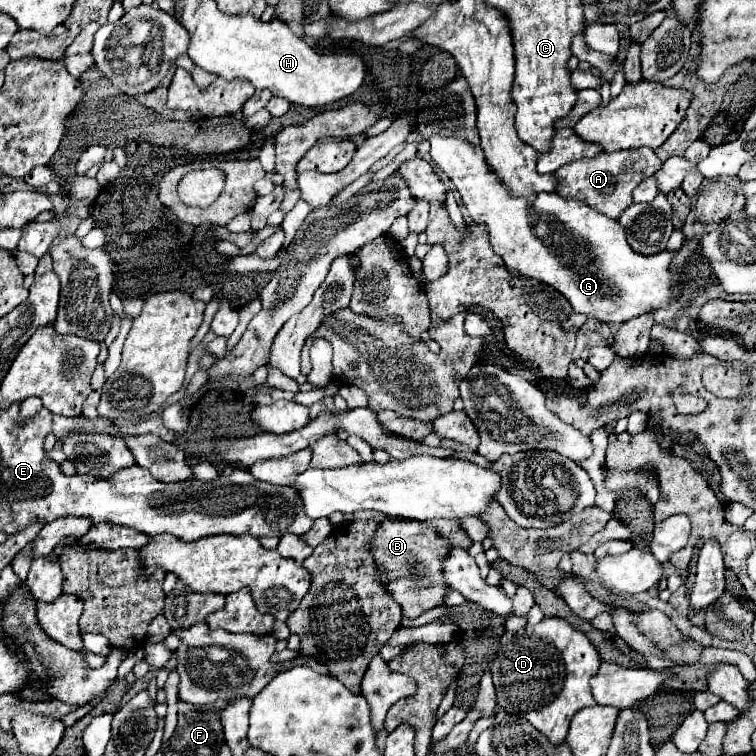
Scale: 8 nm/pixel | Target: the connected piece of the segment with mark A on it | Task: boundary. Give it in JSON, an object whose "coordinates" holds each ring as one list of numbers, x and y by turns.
{"coordinates":[[639,147,639,149,627,149,627,151,615,151,615,153,601,153,599,157,591,159,579,159,575,163,567,163,555,171,555,177,559,181,557,193,567,199,581,201,599,213,617,219,623,209,627,209,631,201,631,191,651,177,661,167,659,157,653,149]]}

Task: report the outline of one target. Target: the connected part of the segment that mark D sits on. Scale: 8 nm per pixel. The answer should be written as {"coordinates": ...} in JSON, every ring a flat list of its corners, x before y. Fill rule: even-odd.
{"coordinates":[[543,617,537,625,525,625,515,637,503,645,491,665,497,703,511,715,527,717,555,745,565,741,571,717,595,699,589,689,589,679,601,665,597,649,565,619]]}

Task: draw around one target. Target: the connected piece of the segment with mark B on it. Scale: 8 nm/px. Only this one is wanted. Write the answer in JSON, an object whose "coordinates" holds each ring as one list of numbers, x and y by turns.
{"coordinates":[[385,519,373,539,375,563,389,569,391,585,389,595,401,605,403,617,419,617,423,611,441,605,447,583,441,575,441,557,447,553,451,543,441,539,433,527,423,527,417,521]]}

